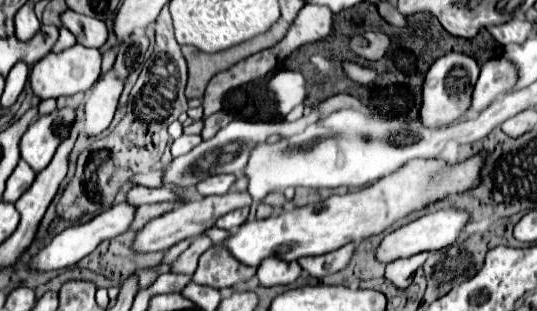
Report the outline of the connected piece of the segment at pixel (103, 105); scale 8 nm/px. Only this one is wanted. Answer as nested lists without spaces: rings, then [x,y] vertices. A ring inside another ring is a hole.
[[[113,70],[101,76],[85,96],[85,136],[99,136],[113,120],[117,100],[123,90],[123,80],[113,76]]]

